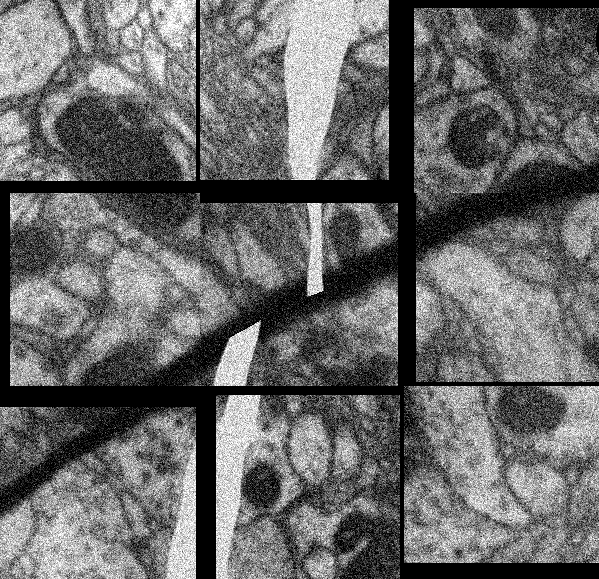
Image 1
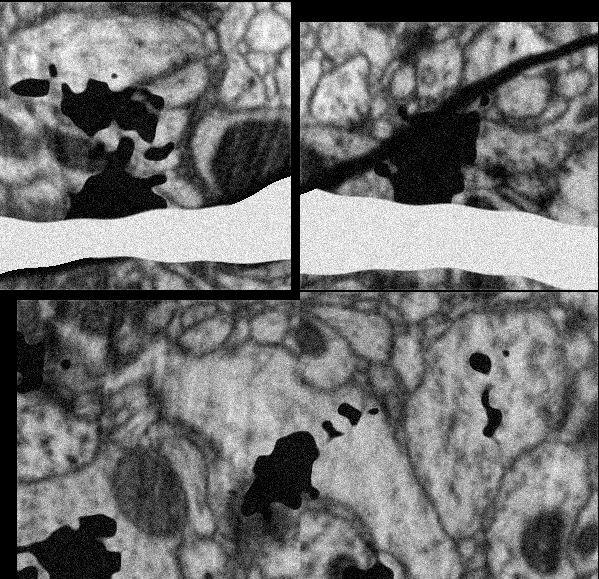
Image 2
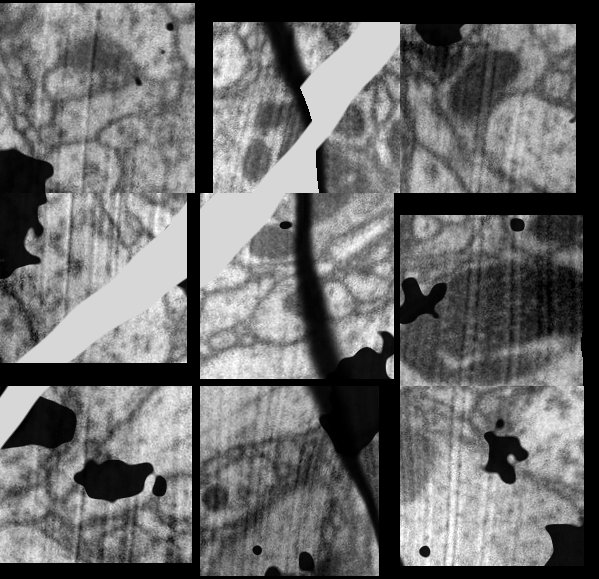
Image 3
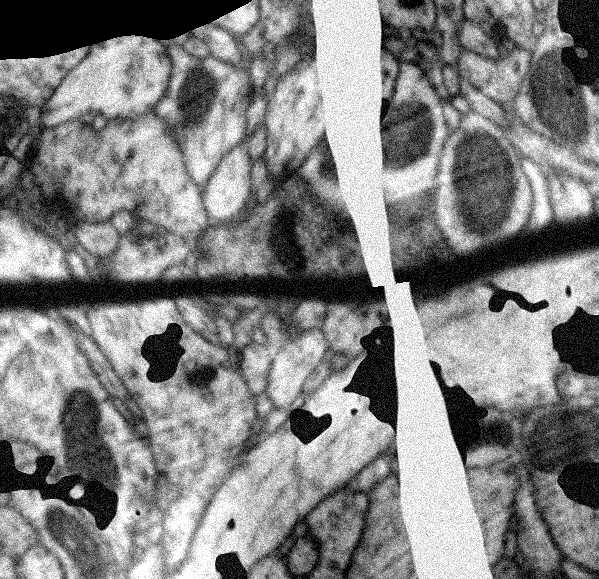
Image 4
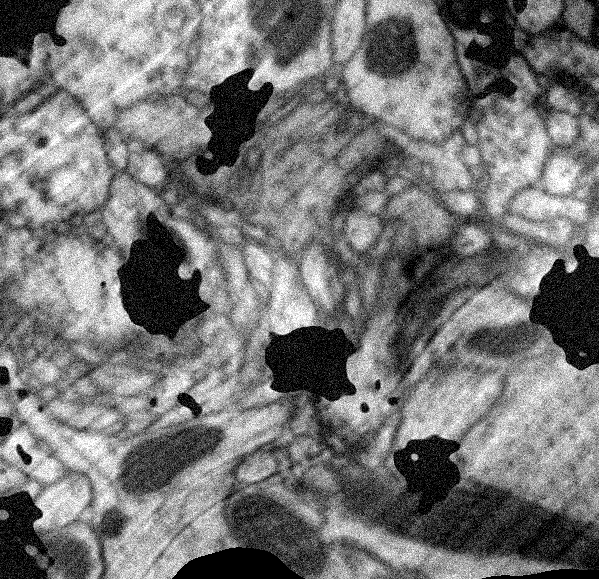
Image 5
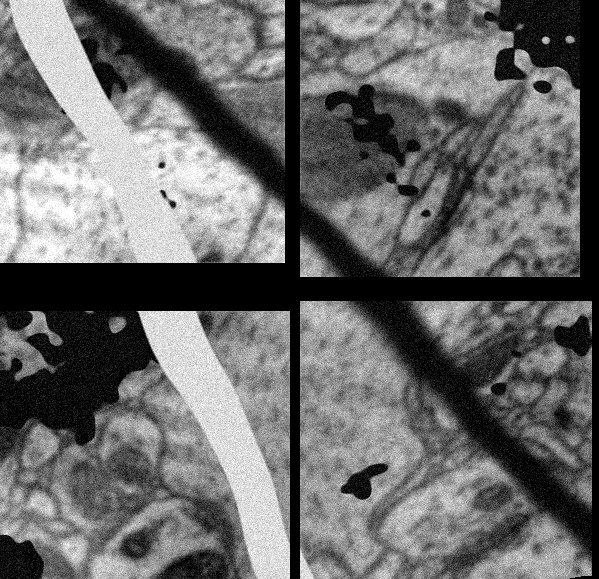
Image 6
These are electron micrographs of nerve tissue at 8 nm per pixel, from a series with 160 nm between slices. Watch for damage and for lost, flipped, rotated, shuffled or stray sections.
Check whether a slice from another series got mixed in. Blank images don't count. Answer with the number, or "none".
6

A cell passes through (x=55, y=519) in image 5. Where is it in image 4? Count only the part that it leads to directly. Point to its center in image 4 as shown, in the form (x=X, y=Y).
(x=89, y=570)

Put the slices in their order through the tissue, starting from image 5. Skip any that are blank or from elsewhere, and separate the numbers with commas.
5, 4, 3, 2, 1

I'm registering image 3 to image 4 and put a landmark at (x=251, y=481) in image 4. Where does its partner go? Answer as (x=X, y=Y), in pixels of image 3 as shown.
(x=171, y=395)

